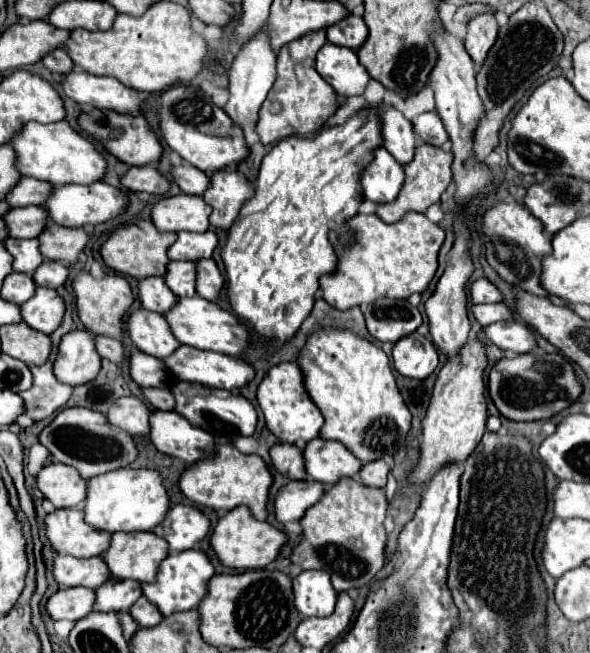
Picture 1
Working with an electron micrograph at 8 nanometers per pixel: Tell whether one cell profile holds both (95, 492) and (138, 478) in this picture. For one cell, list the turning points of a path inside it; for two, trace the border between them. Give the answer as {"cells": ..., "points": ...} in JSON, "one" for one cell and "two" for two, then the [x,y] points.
{"cells":"one","points":[[106,494]]}

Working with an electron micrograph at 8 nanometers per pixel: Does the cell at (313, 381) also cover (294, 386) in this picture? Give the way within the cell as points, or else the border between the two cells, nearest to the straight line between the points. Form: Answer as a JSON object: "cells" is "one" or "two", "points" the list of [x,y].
{"cells":"two","points":[[297,362],[302,370],[304,387],[310,399],[316,404],[316,407],[318,407],[325,419],[319,436]]}

